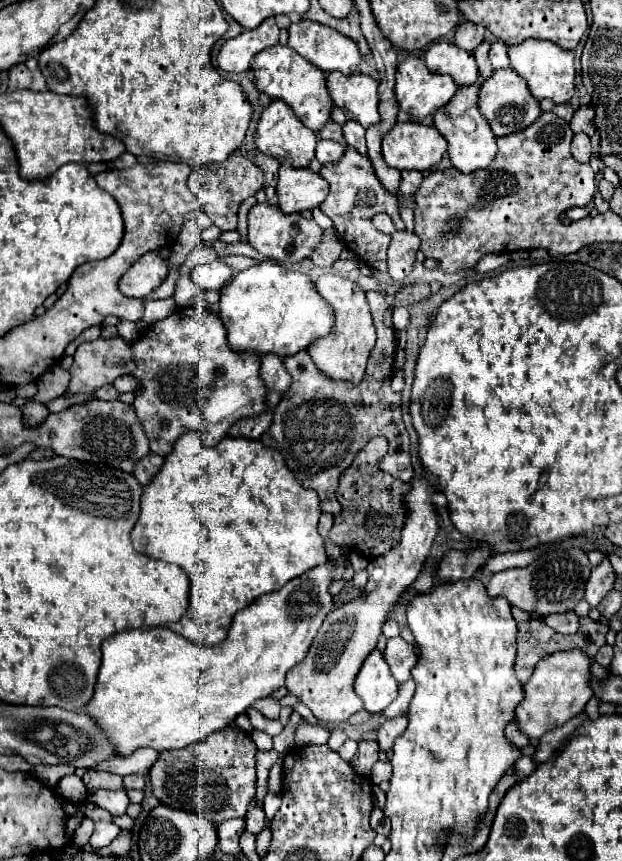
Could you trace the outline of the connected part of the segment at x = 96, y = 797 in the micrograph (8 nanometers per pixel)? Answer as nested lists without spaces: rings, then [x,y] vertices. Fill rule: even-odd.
[[[96,789],[92,793],[88,793],[88,801],[92,801],[94,805],[110,811],[110,815],[124,815],[126,807],[130,805],[128,795],[124,789],[120,791],[108,791],[108,789]]]

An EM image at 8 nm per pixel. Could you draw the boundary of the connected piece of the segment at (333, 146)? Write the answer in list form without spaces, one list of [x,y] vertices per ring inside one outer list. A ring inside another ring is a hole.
[[[320,139],[320,141],[318,141],[318,145],[316,145],[316,159],[318,159],[322,165],[336,163],[342,155],[344,155],[344,147],[342,147],[340,143]]]

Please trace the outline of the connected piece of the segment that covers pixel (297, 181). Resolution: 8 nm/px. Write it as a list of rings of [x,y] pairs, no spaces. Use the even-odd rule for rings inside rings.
[[[280,163],[276,195],[282,213],[300,213],[326,199],[328,183],[312,169],[294,169],[290,163]]]

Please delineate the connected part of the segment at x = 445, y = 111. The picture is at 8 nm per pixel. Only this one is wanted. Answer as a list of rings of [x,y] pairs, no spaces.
[[[478,79],[474,85],[460,87],[450,99],[450,103],[446,103],[434,113],[434,125],[448,141],[448,157],[452,165],[464,173],[484,169],[496,157],[496,135],[492,133],[488,119],[478,109],[478,95],[480,95],[482,81],[484,79]]]

